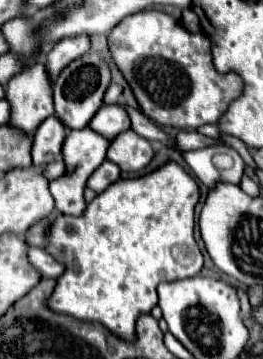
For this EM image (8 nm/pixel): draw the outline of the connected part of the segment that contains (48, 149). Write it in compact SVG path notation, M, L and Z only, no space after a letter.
M55 115L47 117L33 135L33 147L31 147L33 165L41 167L41 165L53 163L55 157L61 153L61 145L65 137L67 137L67 131L63 131L63 123L59 123Z

